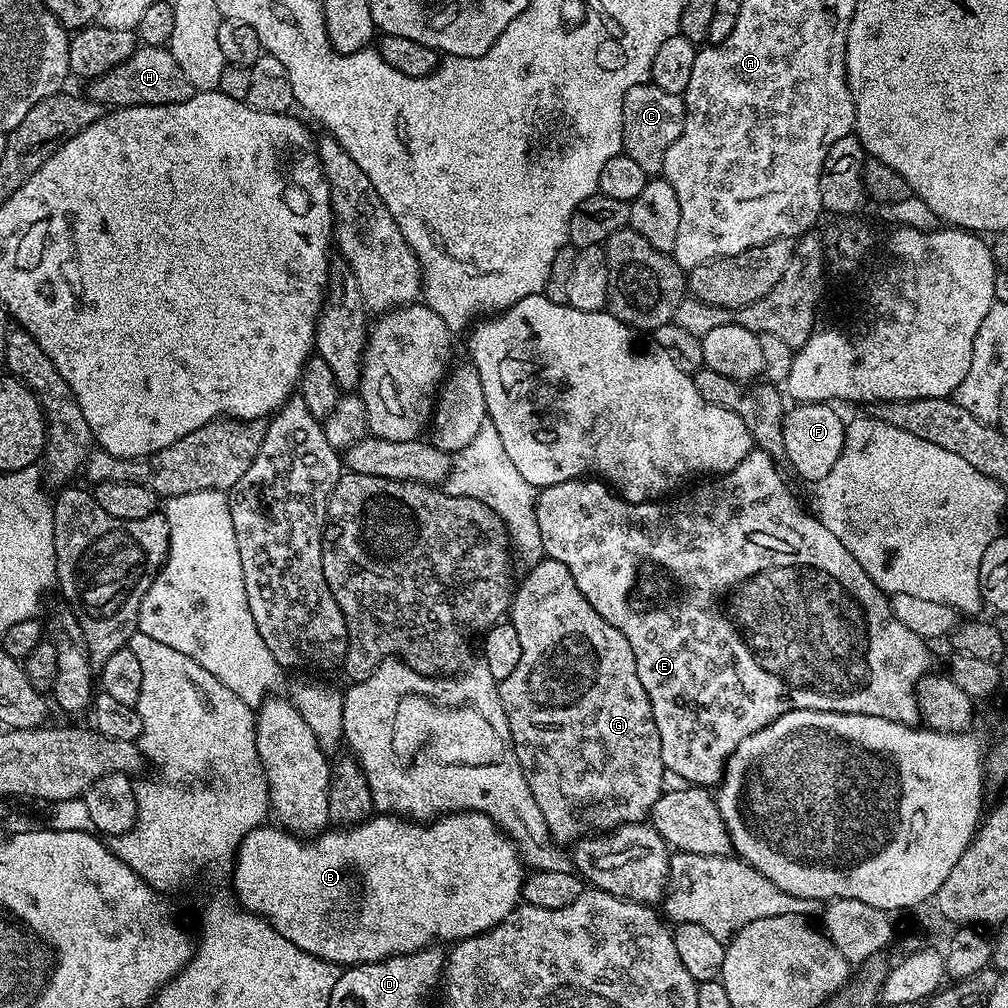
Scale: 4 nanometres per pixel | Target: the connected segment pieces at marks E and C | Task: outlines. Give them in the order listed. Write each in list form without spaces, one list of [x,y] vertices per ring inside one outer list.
[[[753,450],[746,454],[746,458],[742,458],[742,462],[738,462],[738,466],[734,466],[734,470],[721,472],[715,478],[705,479],[703,482],[697,483],[700,485],[697,488],[690,489],[685,496],[677,495],[675,498],[668,498],[663,502],[630,504],[624,499],[623,495],[617,494],[605,481],[599,478],[577,478],[575,480],[567,480],[566,482],[558,482],[549,488],[539,489],[536,498],[538,534],[542,534],[543,555],[549,560],[562,562],[562,566],[566,566],[570,570],[570,574],[574,574],[574,582],[578,582],[578,590],[582,590],[586,602],[590,602],[590,606],[594,606],[594,610],[598,610],[598,614],[602,614],[602,618],[606,618],[606,622],[610,622],[610,626],[614,626],[614,630],[618,630],[622,634],[622,638],[626,638],[626,642],[630,642],[630,650],[634,650],[634,662],[638,666],[638,678],[642,681],[642,690],[646,690],[646,694],[650,698],[654,722],[658,726],[658,738],[662,746],[662,762],[667,771],[674,774],[682,774],[684,783],[688,786],[719,785],[721,778],[724,776],[724,768],[728,765],[730,754],[740,745],[741,740],[750,738],[750,734],[762,730],[770,722],[782,718],[782,714],[793,712],[794,710],[822,710],[823,712],[866,714],[874,718],[886,718],[890,722],[913,726],[919,725],[922,720],[920,717],[920,707],[916,701],[916,687],[923,676],[927,676],[933,671],[932,652],[928,649],[931,648],[929,641],[922,639],[918,634],[914,634],[914,630],[910,630],[907,626],[902,626],[902,622],[898,622],[898,618],[894,618],[891,599],[874,583],[870,578],[870,574],[866,574],[866,570],[862,570],[862,566],[858,566],[858,562],[854,562],[854,554],[850,554],[850,550],[846,550],[846,546],[842,546],[842,542],[838,542],[838,538],[834,538],[834,534],[830,534],[830,530],[826,530],[826,526],[822,526],[822,522],[817,520],[811,511],[804,512],[803,506],[796,501],[795,494],[788,489],[788,484],[784,481],[784,476],[780,473],[780,468],[776,464],[779,463],[769,452]]]
[[[651,82],[630,86],[630,90],[626,90],[622,106],[623,155],[634,158],[634,162],[638,162],[644,172],[663,173],[666,150],[678,142],[678,134],[682,134],[683,125],[683,96],[666,94],[666,90]]]

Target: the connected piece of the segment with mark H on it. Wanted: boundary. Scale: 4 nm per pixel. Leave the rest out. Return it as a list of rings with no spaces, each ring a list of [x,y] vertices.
[[[137,47],[135,54],[126,63],[114,66],[89,84],[92,85],[86,89],[88,99],[116,108],[126,108],[130,104],[177,104],[186,102],[198,91],[190,78],[186,78],[182,66],[178,66],[174,54],[167,47]]]

